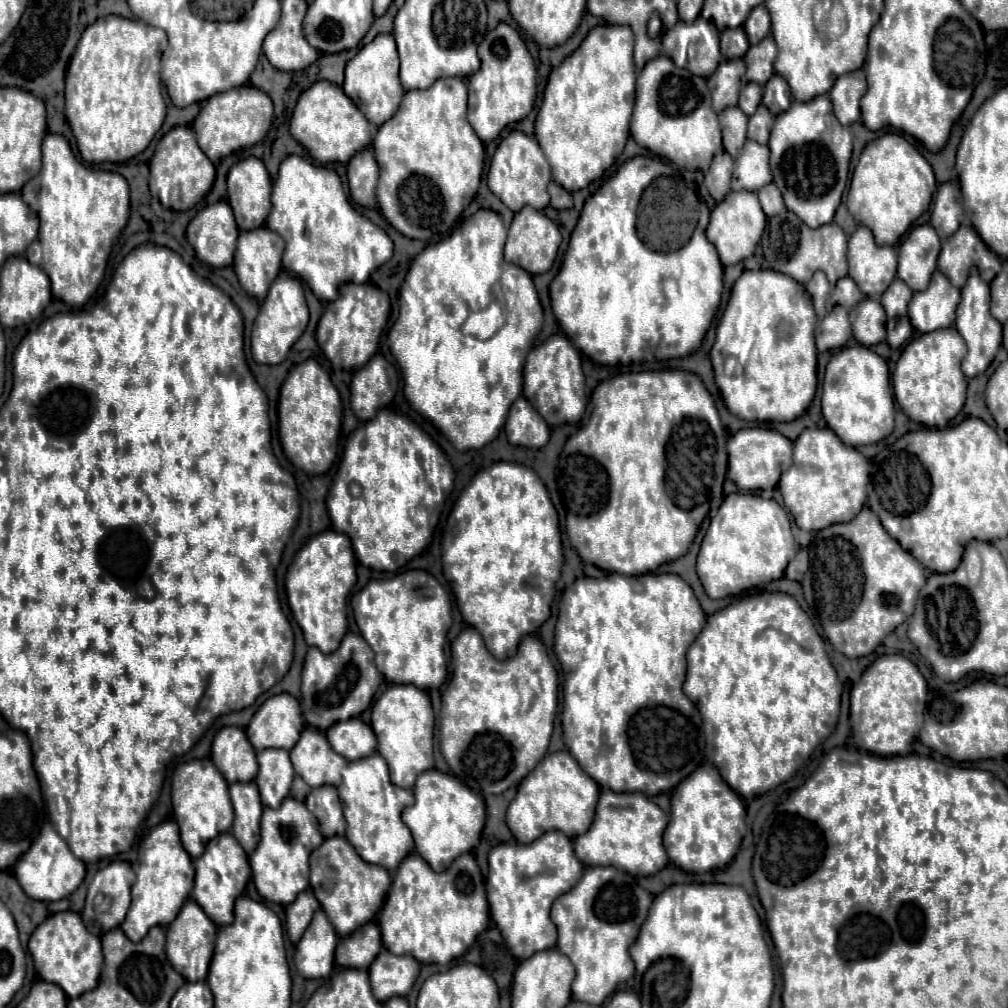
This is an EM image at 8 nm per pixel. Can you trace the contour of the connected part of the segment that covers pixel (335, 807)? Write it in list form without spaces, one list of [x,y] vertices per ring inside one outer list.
[[[335,786],[313,788],[311,794],[307,796],[305,804],[313,812],[313,816],[319,820],[319,828],[325,838],[345,834],[343,808],[341,808],[341,800],[337,796]]]

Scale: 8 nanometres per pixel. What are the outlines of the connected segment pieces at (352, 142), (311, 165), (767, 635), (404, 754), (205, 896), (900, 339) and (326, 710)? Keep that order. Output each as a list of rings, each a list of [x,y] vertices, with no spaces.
[[[315,82],[299,96],[291,116],[291,136],[319,162],[347,164],[357,150],[371,144],[369,122],[361,116],[361,110],[353,104],[353,100],[341,92],[341,86],[331,82]]]
[[[289,154],[279,166],[271,202],[273,208],[265,226],[285,240],[283,268],[305,280],[323,302],[335,300],[343,282],[365,284],[393,256],[393,242],[387,232],[351,206],[339,174],[331,168]]]
[[[759,592],[759,594],[747,594],[741,596],[739,600],[731,602],[727,608],[706,614],[706,623],[701,636],[687,649],[687,678],[683,684],[683,690],[691,702],[695,702],[695,708],[699,708],[701,716],[701,728],[705,736],[705,748],[703,748],[703,758],[701,762],[713,762],[717,770],[721,772],[721,778],[725,784],[729,784],[741,798],[751,800],[755,796],[761,796],[779,784],[787,782],[793,778],[793,774],[807,762],[807,758],[813,754],[813,750],[835,730],[837,718],[839,718],[839,702],[841,702],[841,682],[837,678],[835,668],[831,666],[831,660],[825,652],[825,642],[817,634],[811,618],[801,610],[797,600],[789,594],[781,592]]]
[[[411,684],[389,686],[373,704],[371,726],[379,740],[379,754],[387,760],[389,776],[395,786],[411,790],[415,778],[433,768],[433,726],[435,716],[427,692]]]
[[[223,832],[221,836],[213,838],[207,844],[205,854],[199,856],[193,862],[193,866],[195,866],[195,888],[192,890],[192,899],[197,904],[201,904],[203,912],[217,926],[231,924],[233,922],[233,902],[245,890],[247,880],[251,876],[251,868],[249,868],[245,850],[237,844],[237,840],[233,840],[233,834]]]
[[[907,314],[897,316],[897,318],[887,318],[886,323],[886,343],[893,350],[901,348],[901,344],[907,343],[913,334],[913,327]]]
[[[345,634],[341,646],[333,654],[323,654],[319,648],[309,648],[303,666],[301,708],[307,724],[325,732],[337,720],[359,716],[373,700],[379,686],[379,672],[373,662],[373,650],[359,634]]]

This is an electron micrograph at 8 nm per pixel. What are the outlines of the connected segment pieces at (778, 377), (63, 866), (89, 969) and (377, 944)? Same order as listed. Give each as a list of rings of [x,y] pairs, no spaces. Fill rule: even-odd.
[[[745,270],[739,280],[735,282],[733,290],[731,290],[731,298],[729,298],[729,304],[717,324],[717,338],[715,338],[715,344],[711,348],[711,362],[713,362],[713,368],[715,368],[715,382],[721,390],[721,396],[729,408],[731,414],[735,414],[737,418],[741,420],[749,420],[749,422],[791,422],[795,418],[799,418],[811,404],[813,396],[815,396],[815,388],[817,388],[817,352],[815,352],[815,322],[817,322],[817,316],[813,312],[813,304],[811,304],[811,296],[805,292],[805,288],[801,284],[797,284],[791,276],[785,276],[781,272],[773,272],[773,270]],[[729,360],[735,360],[733,362],[733,372],[727,372],[725,366]]]
[[[47,822],[47,824],[43,824],[37,840],[33,840],[29,850],[19,856],[17,864],[13,866],[13,872],[15,872],[15,878],[19,880],[23,892],[29,898],[41,900],[41,902],[53,902],[53,900],[67,898],[77,890],[77,886],[85,878],[85,864],[77,856],[73,856],[73,852],[65,844],[65,840]]]
[[[59,912],[49,916],[39,924],[29,940],[29,952],[35,960],[35,970],[45,982],[53,982],[65,990],[69,998],[77,998],[89,992],[99,982],[99,972],[103,966],[101,940],[87,932],[77,912]]]
[[[375,922],[361,926],[353,936],[347,936],[339,942],[335,960],[345,968],[361,968],[367,970],[381,950],[381,930]]]

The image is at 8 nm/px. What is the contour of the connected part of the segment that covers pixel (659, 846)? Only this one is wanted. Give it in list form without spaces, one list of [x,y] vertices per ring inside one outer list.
[[[605,790],[599,796],[589,832],[573,838],[573,850],[577,860],[585,866],[615,866],[631,876],[651,876],[667,864],[667,852],[663,848],[663,832],[667,822],[667,814],[645,794],[617,794]]]

